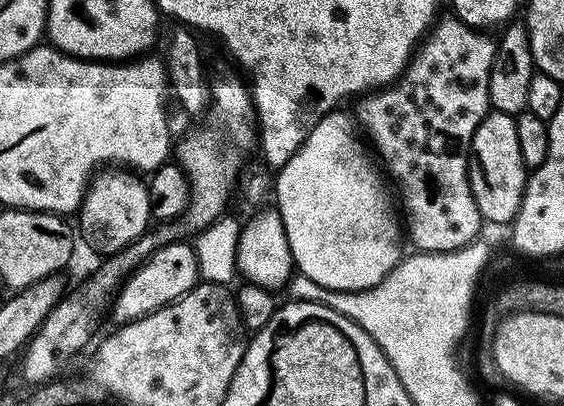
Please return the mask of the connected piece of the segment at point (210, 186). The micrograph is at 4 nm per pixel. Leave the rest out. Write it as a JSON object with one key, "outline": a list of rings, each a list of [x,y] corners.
{"outline":[[[225,77],[222,81],[213,81],[211,90],[211,116],[213,115],[213,125],[217,129],[197,129],[175,145],[176,164],[181,166],[189,181],[189,205],[181,214],[179,223],[158,224],[157,230],[154,228],[147,231],[126,249],[106,256],[102,260],[105,262],[78,289],[70,288],[66,292],[23,350],[23,356],[20,358],[21,377],[26,381],[26,386],[44,385],[58,376],[57,368],[67,364],[88,343],[89,336],[93,333],[93,320],[104,309],[106,312],[110,308],[129,274],[136,271],[156,249],[184,238],[181,236],[184,235],[185,229],[191,235],[205,230],[226,212],[225,204],[229,201],[229,192],[232,189],[234,192],[239,181],[237,172],[241,169],[241,159],[229,149],[229,145],[234,145],[237,149],[249,149],[258,144],[257,110],[253,107],[251,90],[244,80],[236,81],[233,77]]]}

